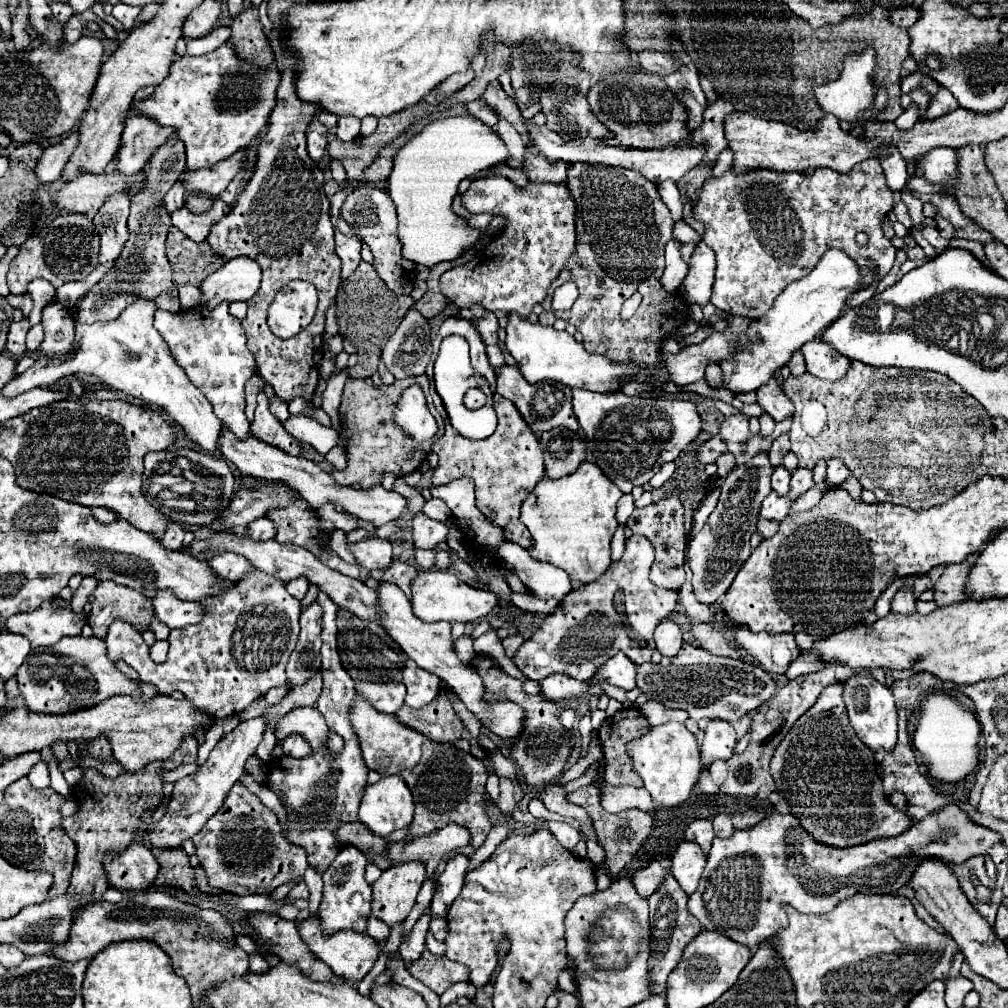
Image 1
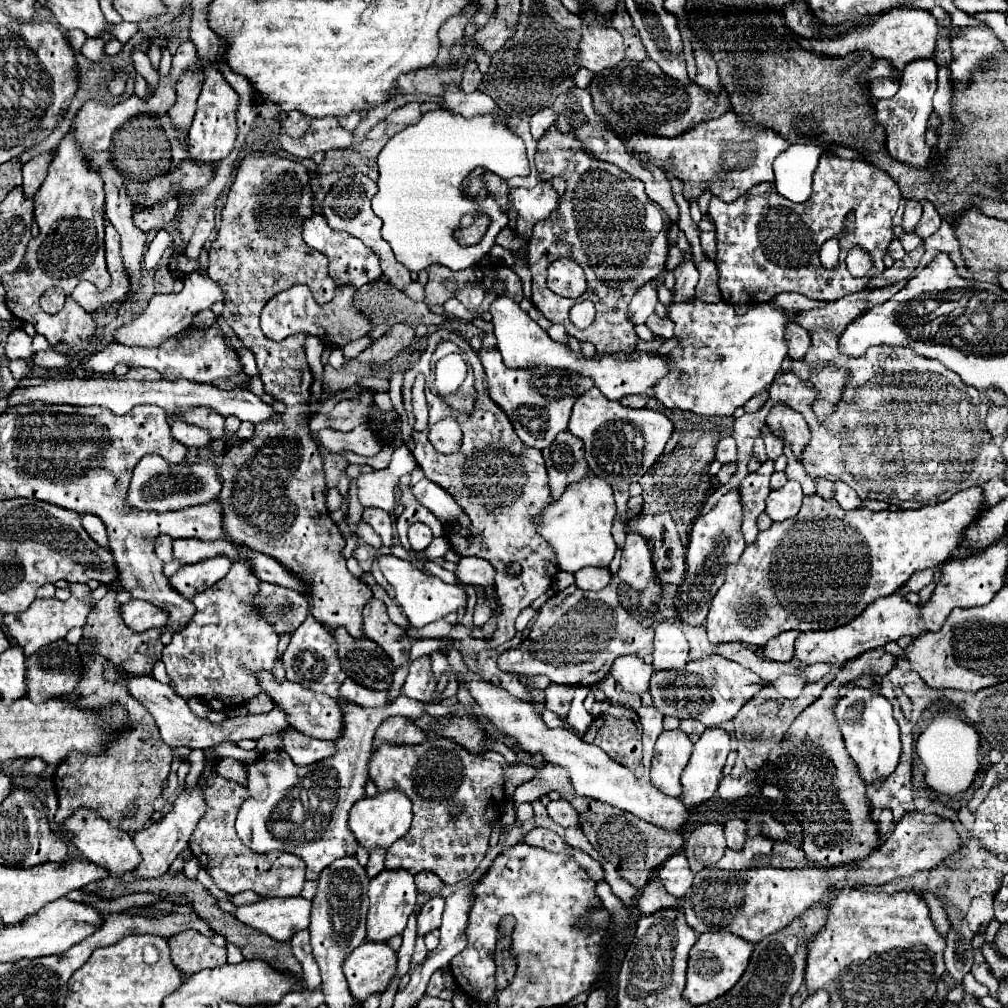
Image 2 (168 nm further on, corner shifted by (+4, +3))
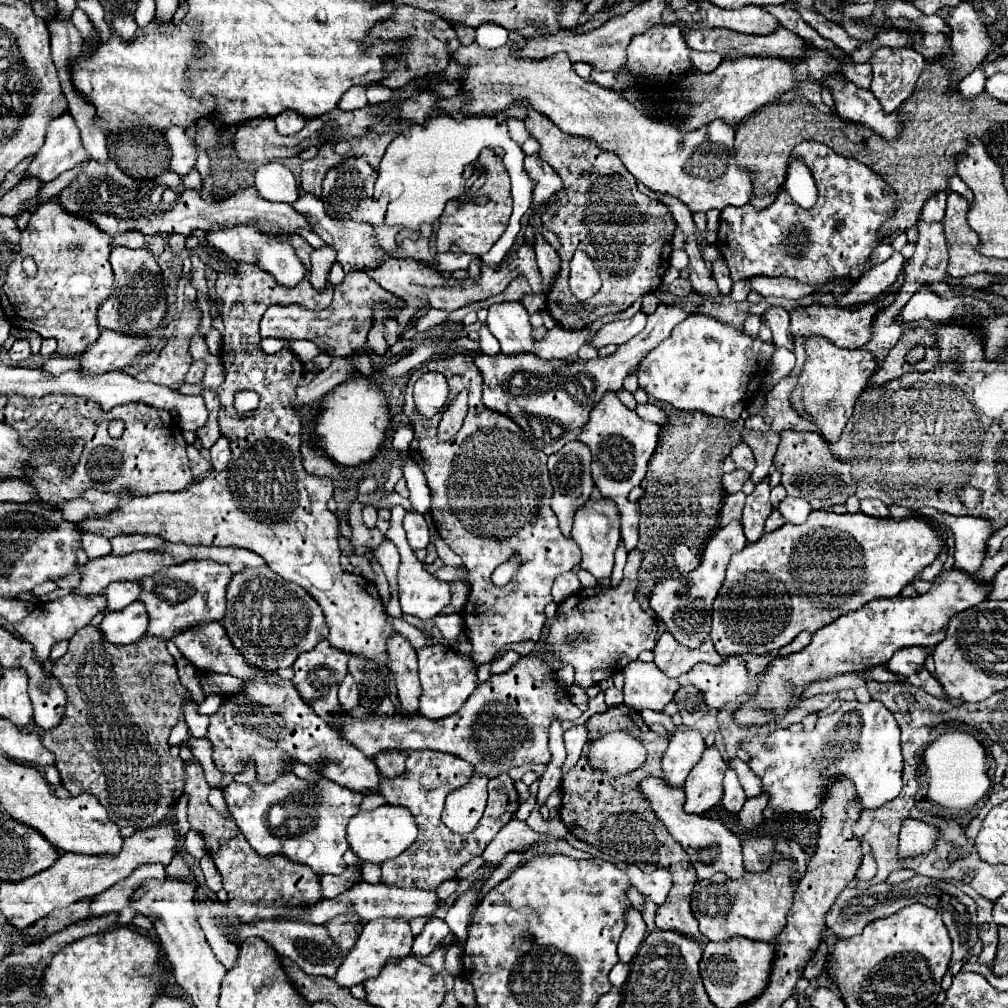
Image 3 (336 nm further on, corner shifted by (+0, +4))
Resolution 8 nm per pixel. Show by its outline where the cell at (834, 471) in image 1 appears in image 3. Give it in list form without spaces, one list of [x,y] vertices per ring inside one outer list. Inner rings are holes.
[[[873,498],[861,500],[861,508],[863,508],[863,514],[873,516],[873,518],[887,518],[889,516],[889,508],[881,500],[873,500]]]

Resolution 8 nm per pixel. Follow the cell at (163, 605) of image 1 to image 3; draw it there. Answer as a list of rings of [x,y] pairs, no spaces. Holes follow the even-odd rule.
[[[133,602],[133,604],[129,604],[121,612],[107,614],[101,620],[99,630],[103,632],[103,638],[107,642],[111,642],[111,644],[117,644],[117,646],[133,644],[147,630],[147,612],[145,612],[145,606],[139,604],[139,602]]]

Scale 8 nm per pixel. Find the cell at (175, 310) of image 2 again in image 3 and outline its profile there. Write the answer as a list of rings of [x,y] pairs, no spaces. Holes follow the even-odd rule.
[[[101,330],[99,340],[79,356],[79,372],[97,376],[129,366],[149,346],[147,336],[125,336],[111,330]]]

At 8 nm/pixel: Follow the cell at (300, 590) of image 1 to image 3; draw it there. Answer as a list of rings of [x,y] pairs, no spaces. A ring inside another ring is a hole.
[[[267,566],[245,568],[231,576],[227,584],[227,612],[221,624],[247,664],[269,672],[293,666],[299,654],[327,638],[327,622],[321,606],[303,588],[283,580]]]

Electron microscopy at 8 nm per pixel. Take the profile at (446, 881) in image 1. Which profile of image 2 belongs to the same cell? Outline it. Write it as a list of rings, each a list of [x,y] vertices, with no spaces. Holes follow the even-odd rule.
[[[435,895],[421,907],[421,911],[417,915],[417,935],[427,935],[429,931],[433,931],[441,925],[443,905],[445,905],[445,897]]]

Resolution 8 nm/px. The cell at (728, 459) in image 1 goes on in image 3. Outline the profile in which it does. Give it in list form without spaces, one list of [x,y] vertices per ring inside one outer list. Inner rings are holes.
[[[733,470],[729,474],[723,474],[723,488],[727,494],[735,494],[743,488],[743,484],[749,480],[749,472],[743,470]]]

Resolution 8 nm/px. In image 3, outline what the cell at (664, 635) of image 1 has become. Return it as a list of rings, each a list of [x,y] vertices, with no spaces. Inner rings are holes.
[[[665,632],[659,638],[657,646],[653,648],[653,654],[655,654],[655,664],[669,678],[679,678],[681,674],[689,672],[691,666],[697,662],[709,662],[709,664],[721,664],[723,662],[723,658],[713,648],[711,640],[705,640],[705,644],[697,650],[689,650],[689,648],[677,644],[669,632]]]

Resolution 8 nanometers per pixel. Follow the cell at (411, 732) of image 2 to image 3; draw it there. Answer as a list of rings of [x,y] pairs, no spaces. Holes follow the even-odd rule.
[[[381,752],[375,756],[375,764],[383,778],[395,778],[405,772],[405,752]]]

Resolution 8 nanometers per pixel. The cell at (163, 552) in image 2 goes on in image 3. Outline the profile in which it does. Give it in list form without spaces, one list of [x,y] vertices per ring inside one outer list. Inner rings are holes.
[[[129,534],[129,536],[115,536],[115,538],[111,538],[111,546],[113,546],[113,554],[115,556],[141,552],[141,550],[153,550],[153,548],[157,548],[161,544],[165,544],[165,540],[161,540],[159,536]]]

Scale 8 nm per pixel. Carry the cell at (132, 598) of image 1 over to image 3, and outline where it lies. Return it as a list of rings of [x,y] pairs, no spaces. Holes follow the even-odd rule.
[[[85,626],[69,640],[69,650],[55,662],[53,676],[59,678],[67,692],[67,708],[63,722],[47,730],[41,742],[55,754],[55,766],[63,786],[71,796],[83,792],[93,794],[107,808],[117,826],[141,830],[167,820],[171,806],[175,806],[183,794],[183,760],[171,758],[167,738],[179,716],[185,714],[183,702],[191,700],[191,694],[179,682],[175,660],[163,640],[141,638],[129,646],[115,646],[103,640],[97,626]]]

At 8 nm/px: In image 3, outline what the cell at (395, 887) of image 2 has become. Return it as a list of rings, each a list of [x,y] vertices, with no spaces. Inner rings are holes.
[[[379,918],[375,922],[367,922],[367,926],[363,928],[359,940],[355,942],[355,948],[351,948],[351,952],[345,958],[345,962],[337,970],[335,982],[345,986],[345,988],[351,988],[351,986],[361,984],[361,982],[365,982],[369,978],[375,978],[375,976],[379,976],[379,972],[389,962],[407,958],[411,954],[411,944],[413,944],[413,934],[411,934],[411,926],[405,920]]]

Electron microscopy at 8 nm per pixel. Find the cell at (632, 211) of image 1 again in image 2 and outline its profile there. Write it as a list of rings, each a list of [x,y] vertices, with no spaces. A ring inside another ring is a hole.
[[[551,125],[539,139],[535,155],[535,165],[541,179],[563,177],[567,191],[555,213],[533,229],[527,253],[527,265],[533,281],[531,301],[551,323],[561,323],[579,341],[593,343],[597,353],[627,353],[629,349],[635,349],[639,341],[635,323],[629,319],[633,289],[643,287],[665,269],[669,247],[667,215],[661,213],[661,207],[647,197],[643,181],[631,177],[617,165],[603,163],[583,151],[575,151],[573,147],[577,141],[569,137],[563,141],[561,137],[563,135],[557,127]],[[559,257],[573,257],[585,271],[587,291],[577,299],[561,297],[545,283],[547,267]],[[609,267],[615,275],[609,275]],[[621,273],[627,273],[627,277]],[[585,299],[595,303],[597,315],[593,325],[581,331],[569,321],[569,307]]]

